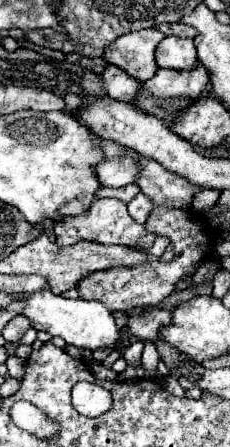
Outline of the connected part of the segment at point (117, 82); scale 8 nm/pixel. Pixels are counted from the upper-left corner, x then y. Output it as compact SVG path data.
M110 64L100 74L100 78L102 78L102 88L106 90L106 94L120 102L130 102L140 86L140 82L134 82L124 70Z

